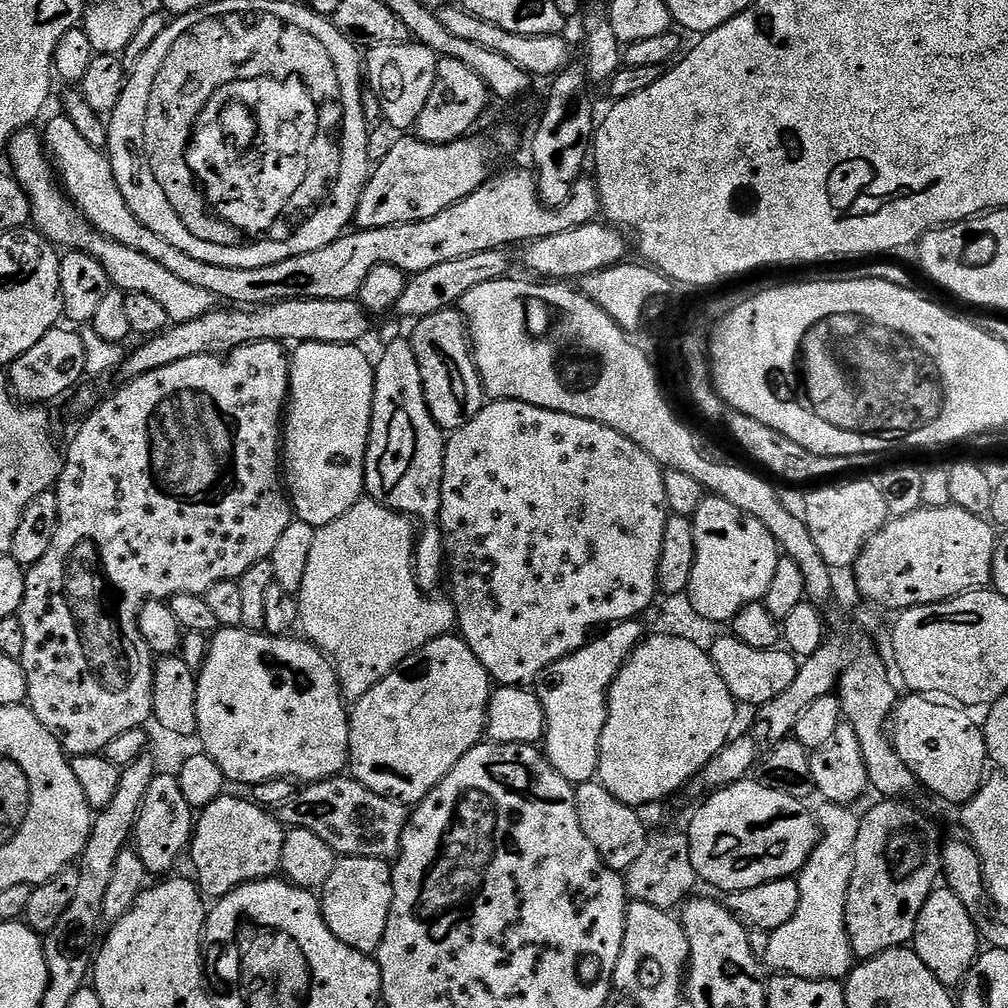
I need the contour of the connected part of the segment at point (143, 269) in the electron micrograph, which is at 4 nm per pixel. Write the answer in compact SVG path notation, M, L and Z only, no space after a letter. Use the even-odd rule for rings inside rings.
M35 127L23 128L12 135L6 159L12 163L11 175L15 176L22 190L28 195L32 207L30 220L36 231L61 249L85 252L98 258L113 285L121 292L147 294L149 298L156 299L166 310L172 324L190 322L217 307L218 301L210 294L210 290L202 290L199 286L193 286L183 278L170 274L170 270L166 270L166 266L161 266L159 262L154 262L154 258L146 258L146 254L130 250L130 246L122 246L122 242L114 242L92 227L79 208L68 199L68 193L64 191L50 159L44 137Z

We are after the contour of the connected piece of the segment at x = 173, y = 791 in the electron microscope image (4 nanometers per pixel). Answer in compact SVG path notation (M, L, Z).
M175 775L157 776L150 782L150 790L146 790L146 798L140 807L140 816L136 819L134 847L149 874L168 872L176 864L180 855L185 855L192 842L194 827L194 809L182 794L182 786Z

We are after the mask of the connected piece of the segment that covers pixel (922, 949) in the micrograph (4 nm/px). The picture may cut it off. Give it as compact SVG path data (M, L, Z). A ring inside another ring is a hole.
M946 886L937 887L930 898L926 898L926 906L922 906L922 914L918 914L910 944L918 958L926 962L926 970L930 970L930 974L934 974L934 978L949 990L959 989L982 951L980 931L970 910L966 910L962 898Z

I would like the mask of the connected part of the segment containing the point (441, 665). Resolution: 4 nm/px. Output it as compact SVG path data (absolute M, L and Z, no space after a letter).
M456 634L434 638L429 644L407 656L395 670L386 674L386 678L382 678L382 682L378 682L378 686L371 688L363 698L351 705L348 718L348 725L350 726L348 768L352 779L357 780L362 786L366 786L366 790L374 790L374 794L379 796L398 800L400 803L409 806L419 804L421 800L426 798L426 794L430 794L430 790L434 790L434 786L438 786L438 782L442 782L442 778L446 778L446 774L450 774L450 770L454 770L454 766L471 748L475 748L485 739L488 726L488 699L492 697L493 691L494 684L488 671L484 669L482 662L478 662L474 650L470 650L470 646L465 640Z

